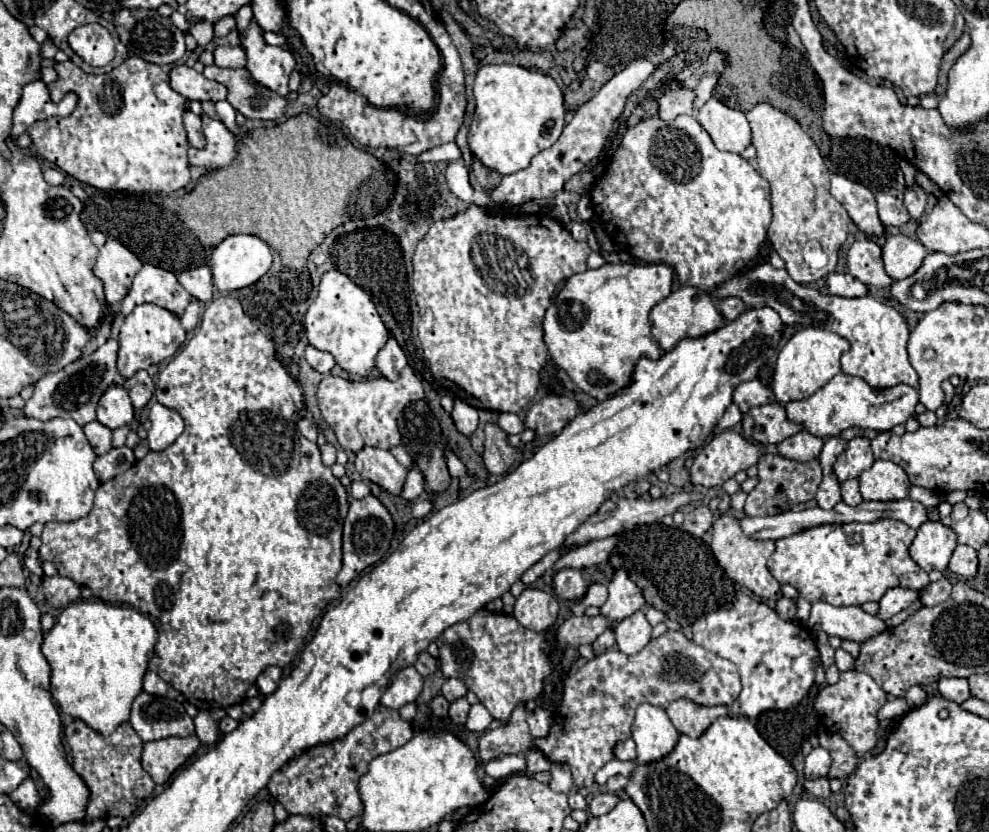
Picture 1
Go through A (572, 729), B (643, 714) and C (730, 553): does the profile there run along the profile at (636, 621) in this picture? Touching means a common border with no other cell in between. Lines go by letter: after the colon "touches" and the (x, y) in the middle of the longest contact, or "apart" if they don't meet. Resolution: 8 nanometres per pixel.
A: touches (633, 653)
B: apart
C: apart

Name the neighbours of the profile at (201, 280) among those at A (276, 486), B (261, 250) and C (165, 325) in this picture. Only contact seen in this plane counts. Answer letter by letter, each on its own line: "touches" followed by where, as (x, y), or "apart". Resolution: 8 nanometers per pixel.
A: touches (210, 300)
B: touches (211, 278)
C: apart

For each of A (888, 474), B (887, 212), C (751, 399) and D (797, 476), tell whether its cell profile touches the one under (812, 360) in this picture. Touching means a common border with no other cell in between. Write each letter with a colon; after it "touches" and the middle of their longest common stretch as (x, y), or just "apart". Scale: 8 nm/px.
A: apart
B: apart
C: touches (772, 393)
D: apart

